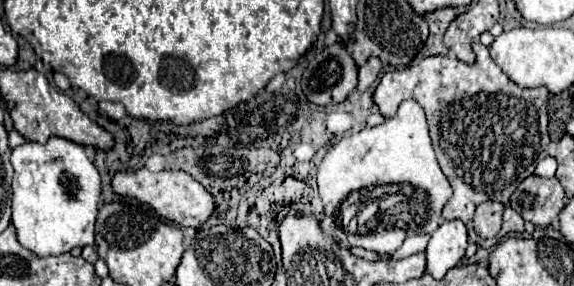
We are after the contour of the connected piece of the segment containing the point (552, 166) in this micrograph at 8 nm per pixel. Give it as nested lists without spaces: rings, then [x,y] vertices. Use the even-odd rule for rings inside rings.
[[[545,157],[543,161],[539,161],[539,165],[535,169],[535,173],[539,177],[553,177],[555,171],[557,171],[557,159],[555,157]]]

